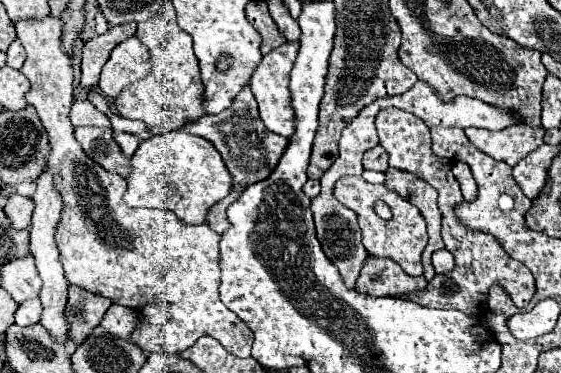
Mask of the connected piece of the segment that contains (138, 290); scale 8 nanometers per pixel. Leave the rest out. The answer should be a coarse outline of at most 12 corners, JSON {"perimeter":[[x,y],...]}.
{"perimeter":[[56,17],[20,21],[26,101],[50,139],[66,279],[138,309],[132,341],[210,335],[250,357],[220,301],[218,241],[74,139]]}

